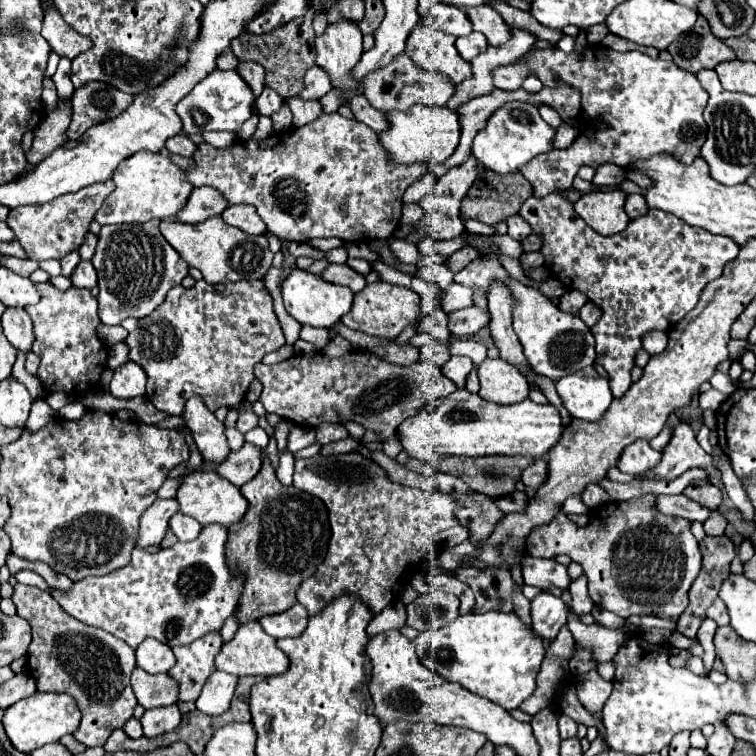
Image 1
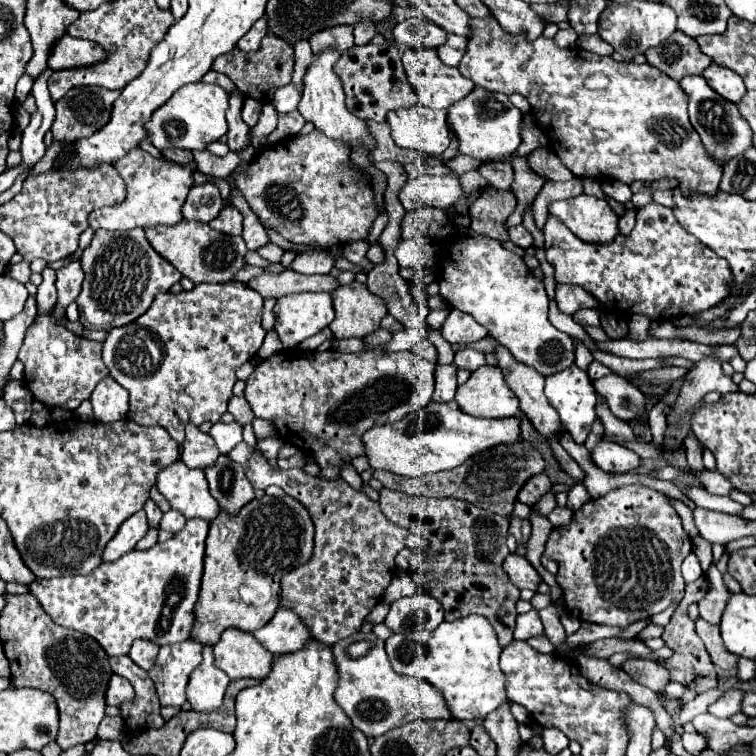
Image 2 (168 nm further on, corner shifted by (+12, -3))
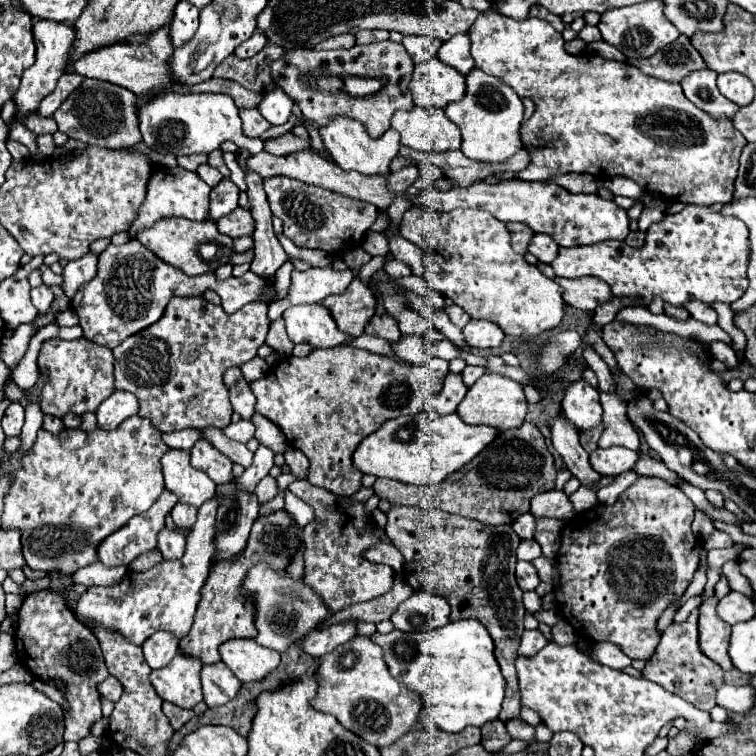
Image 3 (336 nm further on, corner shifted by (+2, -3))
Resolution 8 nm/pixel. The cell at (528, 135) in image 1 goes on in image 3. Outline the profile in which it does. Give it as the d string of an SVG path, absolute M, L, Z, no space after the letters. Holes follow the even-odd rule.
M472 70L466 80L466 96L446 106L446 116L462 132L462 152L470 160L478 162L504 162L522 148L520 122L524 114L524 104L508 84L482 70Z

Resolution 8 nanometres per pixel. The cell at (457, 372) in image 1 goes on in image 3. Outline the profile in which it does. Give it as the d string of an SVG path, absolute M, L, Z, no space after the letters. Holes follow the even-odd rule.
M448 374L442 386L442 392L432 396L428 402L428 410L434 410L438 414L450 414L456 412L458 404L462 402L462 398L466 396L468 388L462 382L462 374Z

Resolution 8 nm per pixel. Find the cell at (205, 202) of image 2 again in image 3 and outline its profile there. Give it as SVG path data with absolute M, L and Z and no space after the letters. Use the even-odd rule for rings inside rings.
M224 178L210 192L210 218L216 222L228 216L238 206L238 186Z

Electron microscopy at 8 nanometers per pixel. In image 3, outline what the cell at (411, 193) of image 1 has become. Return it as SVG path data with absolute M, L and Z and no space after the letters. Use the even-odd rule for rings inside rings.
M368 232L362 240L362 248L372 256L386 256L388 254L388 238L382 232Z

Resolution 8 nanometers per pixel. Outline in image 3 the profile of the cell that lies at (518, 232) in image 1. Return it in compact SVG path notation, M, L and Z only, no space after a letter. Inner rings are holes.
M536 232L528 244L528 252L534 254L540 262L544 264L550 264L554 260L554 256L558 254L558 244L554 242L552 236L548 234L542 234L542 232Z

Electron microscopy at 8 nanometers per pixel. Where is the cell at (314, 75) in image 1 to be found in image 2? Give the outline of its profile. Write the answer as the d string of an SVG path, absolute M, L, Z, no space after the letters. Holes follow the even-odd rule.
M288 84L284 88L278 88L274 98L272 98L272 106L276 108L278 114L296 110L298 102L300 102L300 90L296 86L292 86L292 84Z

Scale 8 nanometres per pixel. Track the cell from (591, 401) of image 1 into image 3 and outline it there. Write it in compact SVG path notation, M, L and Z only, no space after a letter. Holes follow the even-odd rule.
M576 380L568 388L564 388L562 412L578 430L596 428L602 422L600 392L586 380Z

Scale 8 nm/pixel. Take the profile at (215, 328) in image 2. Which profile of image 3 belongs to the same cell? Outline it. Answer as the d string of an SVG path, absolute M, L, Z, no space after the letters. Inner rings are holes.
M174 296L164 316L152 326L128 336L114 352L114 378L118 390L128 390L140 400L138 416L150 418L160 432L184 430L190 426L214 426L224 428L232 418L232 404L228 400L228 388L224 384L224 372L232 366L242 366L258 354L258 348L266 342L270 328L268 304L246 304L234 314L226 314L220 304L212 304L202 296Z

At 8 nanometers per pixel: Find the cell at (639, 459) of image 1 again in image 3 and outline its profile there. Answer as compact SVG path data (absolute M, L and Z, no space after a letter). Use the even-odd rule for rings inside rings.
M612 446L604 450L598 448L590 454L592 468L602 476L618 476L622 472L628 472L636 466L638 460L640 460L640 452L622 446Z

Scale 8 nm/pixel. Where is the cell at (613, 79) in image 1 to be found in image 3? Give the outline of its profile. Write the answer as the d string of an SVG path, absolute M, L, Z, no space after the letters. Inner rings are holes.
M486 10L486 12L480 12L476 22L470 26L470 42L472 42L472 58L474 58L474 68L482 70L482 72L488 72L492 76L498 76L502 82L506 80L508 86L512 86L516 90L516 94L520 98L530 98L536 106L532 118L526 122L526 126L522 126L522 140L524 140L524 146L526 150L530 152L530 166L526 170L522 170L518 174L518 178L522 180L546 180L550 176L556 176L556 174L566 174L566 172L586 172L586 174L592 174L600 180L606 180L606 178L612 178L612 176L626 176L630 180L634 180L644 192L648 194L660 194L664 198L668 198L670 202L684 202L684 204L698 204L698 206L710 206L710 204L728 204L732 202L732 194L734 194L734 180L736 180L736 174L738 174L738 158L740 158L740 152L742 148L746 146L746 138L742 138L742 134L732 126L732 120L714 120L710 118L706 112L698 110L682 92L680 84L674 84L674 82L666 82L666 80L658 80L658 78L652 78L652 76L646 76L644 72L640 72L636 66L632 64L626 64L626 62L616 62L616 60L606 60L606 58L600 58L596 56L594 52L584 52L584 54L568 54L564 50L564 38L560 32L556 32L546 20L538 20L538 18L526 18L526 20L512 20L508 16L502 16L498 14L496 10Z

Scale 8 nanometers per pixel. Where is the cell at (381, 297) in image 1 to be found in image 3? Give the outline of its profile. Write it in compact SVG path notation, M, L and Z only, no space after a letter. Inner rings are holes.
M354 278L344 294L328 296L326 300L322 300L322 304L330 308L340 332L350 336L362 336L366 324L376 314L376 296L366 286L368 284Z

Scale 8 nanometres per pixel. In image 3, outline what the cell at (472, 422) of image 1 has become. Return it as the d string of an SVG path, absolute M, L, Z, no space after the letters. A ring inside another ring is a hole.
M420 412L416 416L400 416L388 420L360 442L354 452L354 466L364 474L394 478L404 484L428 486L438 484L464 464L468 464L482 448L486 448L496 436L498 428L466 424L456 412L440 416L436 412Z

